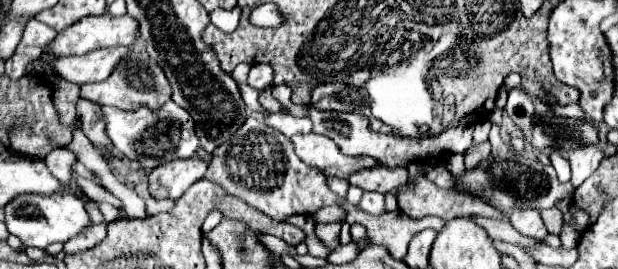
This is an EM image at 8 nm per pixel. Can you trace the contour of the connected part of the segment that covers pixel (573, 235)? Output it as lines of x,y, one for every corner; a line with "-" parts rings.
564,223
562,226
562,230
559,236
561,239
562,248
576,247
578,244
580,234
575,229
571,228
573,227
571,227
568,223

